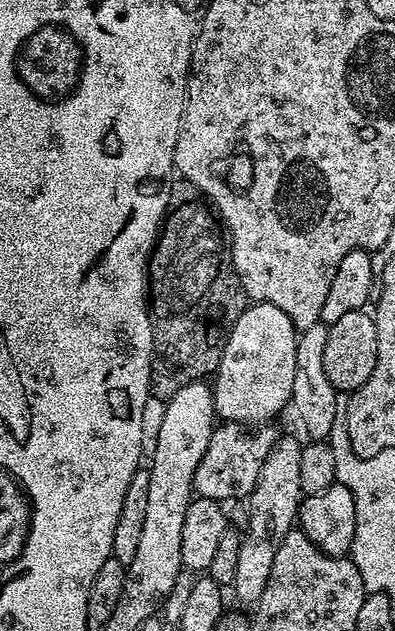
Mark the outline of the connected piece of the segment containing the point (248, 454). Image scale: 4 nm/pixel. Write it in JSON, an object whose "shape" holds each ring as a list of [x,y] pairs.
{"shape":[[[221,422],[213,430],[212,439],[208,442],[202,461],[198,461],[198,469],[192,474],[192,490],[201,499],[247,500],[258,481],[258,473],[270,453],[270,449],[278,438],[275,426],[261,425],[255,429],[245,429],[239,423]]]}

